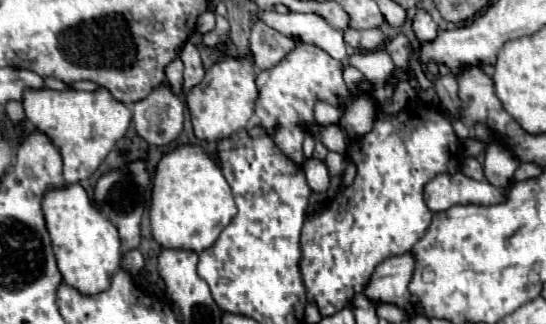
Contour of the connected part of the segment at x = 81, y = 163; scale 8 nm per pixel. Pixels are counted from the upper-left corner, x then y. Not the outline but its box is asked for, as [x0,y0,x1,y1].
[23,88,131,184]

